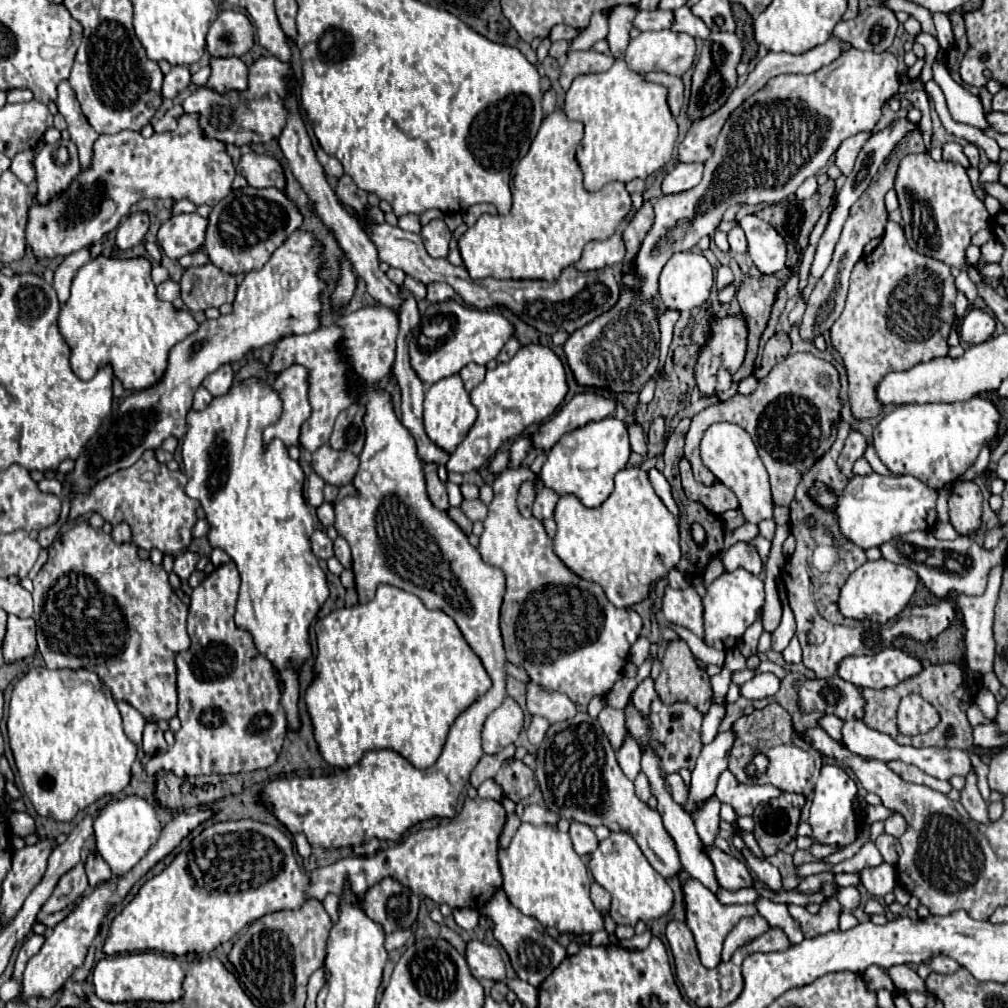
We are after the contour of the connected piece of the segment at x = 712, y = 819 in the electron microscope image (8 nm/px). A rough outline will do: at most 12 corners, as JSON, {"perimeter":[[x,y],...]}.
{"perimeter":[[713,795],[691,811],[697,833],[713,845],[721,801]]}

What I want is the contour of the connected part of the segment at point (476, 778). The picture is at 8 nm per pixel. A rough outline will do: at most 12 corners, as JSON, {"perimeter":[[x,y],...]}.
{"perimeter":[[509,745],[497,755],[483,755],[471,773],[471,785],[479,787],[497,775],[501,763],[511,759],[515,747]]}

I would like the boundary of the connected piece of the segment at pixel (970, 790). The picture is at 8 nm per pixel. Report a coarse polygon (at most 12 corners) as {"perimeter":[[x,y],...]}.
{"perimeter":[[973,771],[961,791],[961,803],[973,821],[991,823],[987,803],[977,791]]}

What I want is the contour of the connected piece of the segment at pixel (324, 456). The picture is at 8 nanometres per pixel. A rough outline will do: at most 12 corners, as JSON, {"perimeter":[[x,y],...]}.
{"perimeter":[[321,445],[313,471],[331,485],[353,481],[359,459]]}

